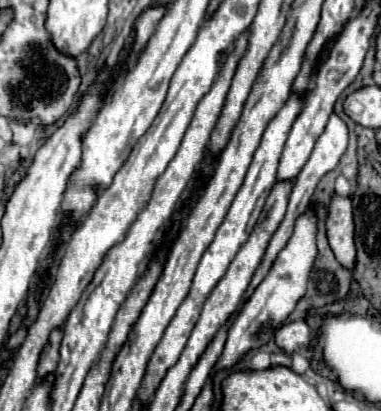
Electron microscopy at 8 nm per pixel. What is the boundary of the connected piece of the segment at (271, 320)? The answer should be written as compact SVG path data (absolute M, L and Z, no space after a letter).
M309 209L305 211L297 221L295 221L295 231L289 239L289 243L285 245L285 249L279 253L279 257L275 259L269 275L263 279L263 283L255 289L255 293L251 295L249 301L243 303L241 313L237 315L237 319L233 321L233 325L229 327L229 335L227 335L227 343L223 349L221 359L215 365L217 369L223 367L231 367L235 365L247 351L267 343L275 329L281 327L281 323L289 317L289 313L295 309L297 301L305 295L307 289L307 279L309 279L309 271L311 265L317 257L317 247L315 247L315 229L317 229L317 217L315 213Z

